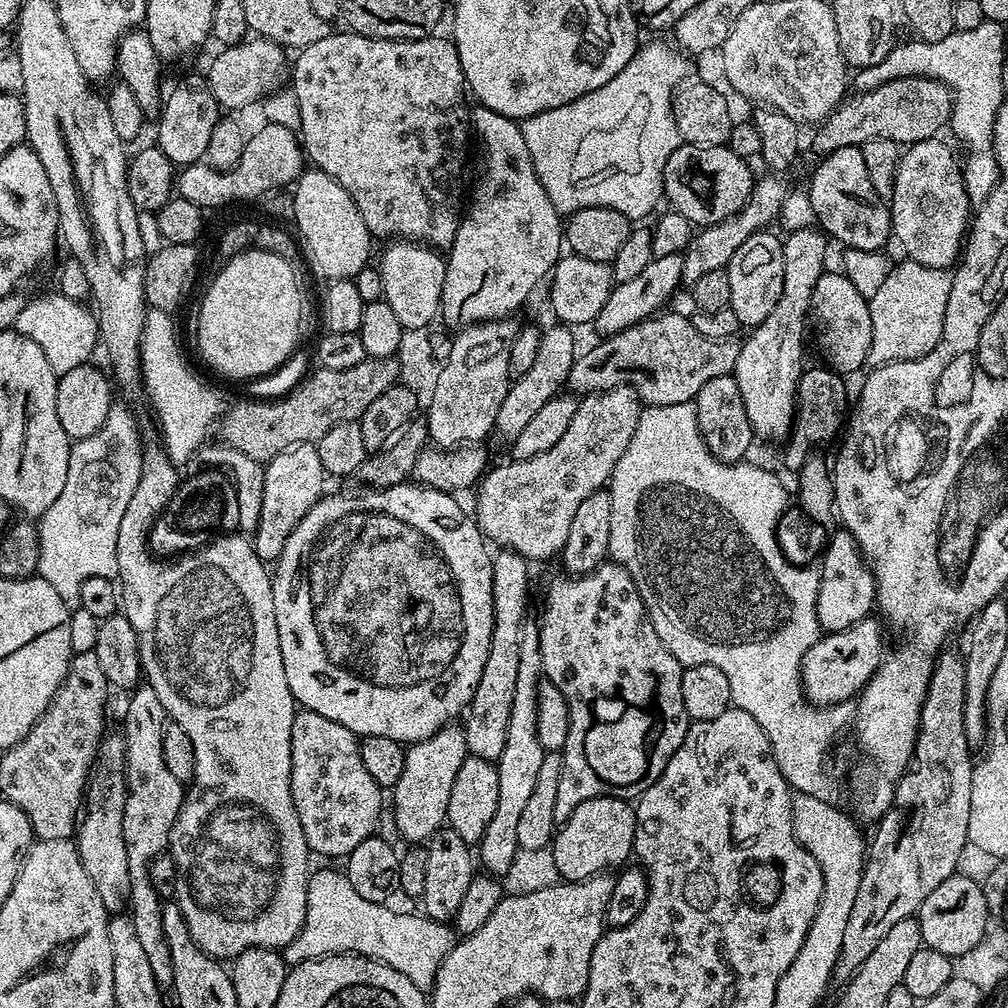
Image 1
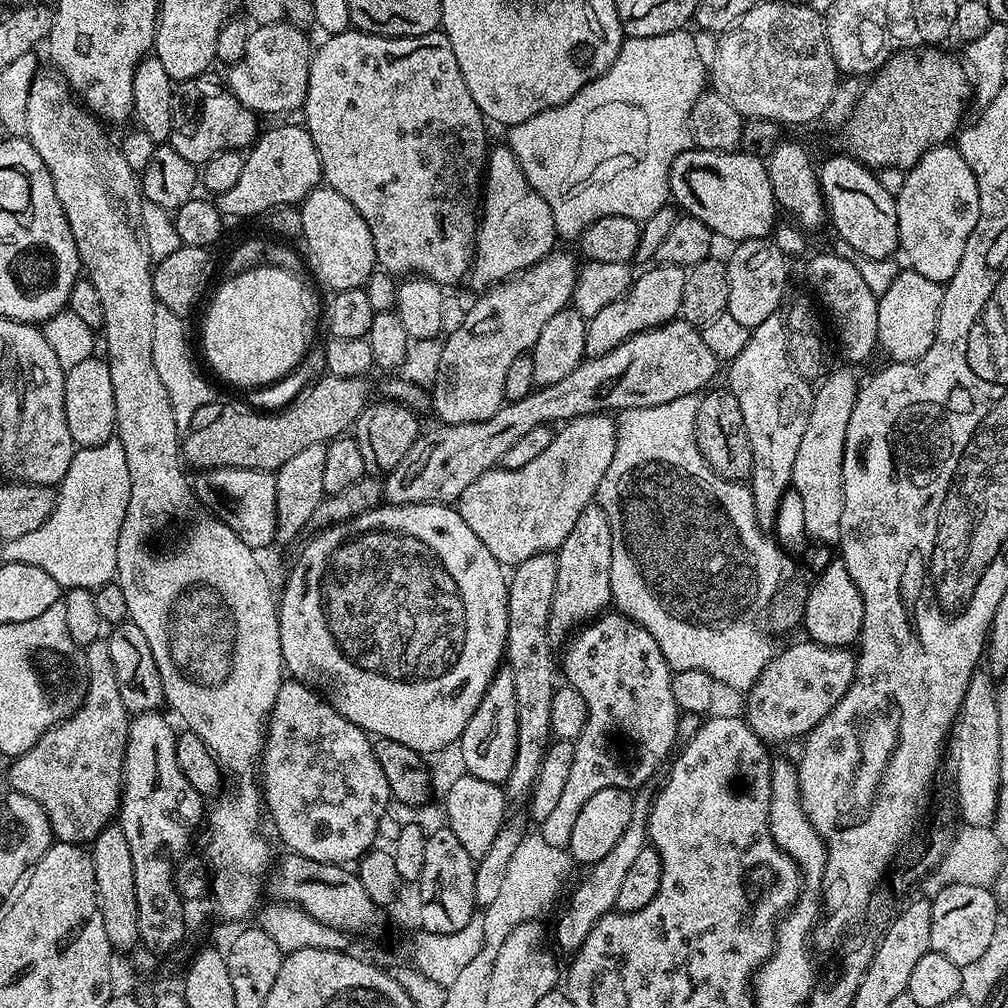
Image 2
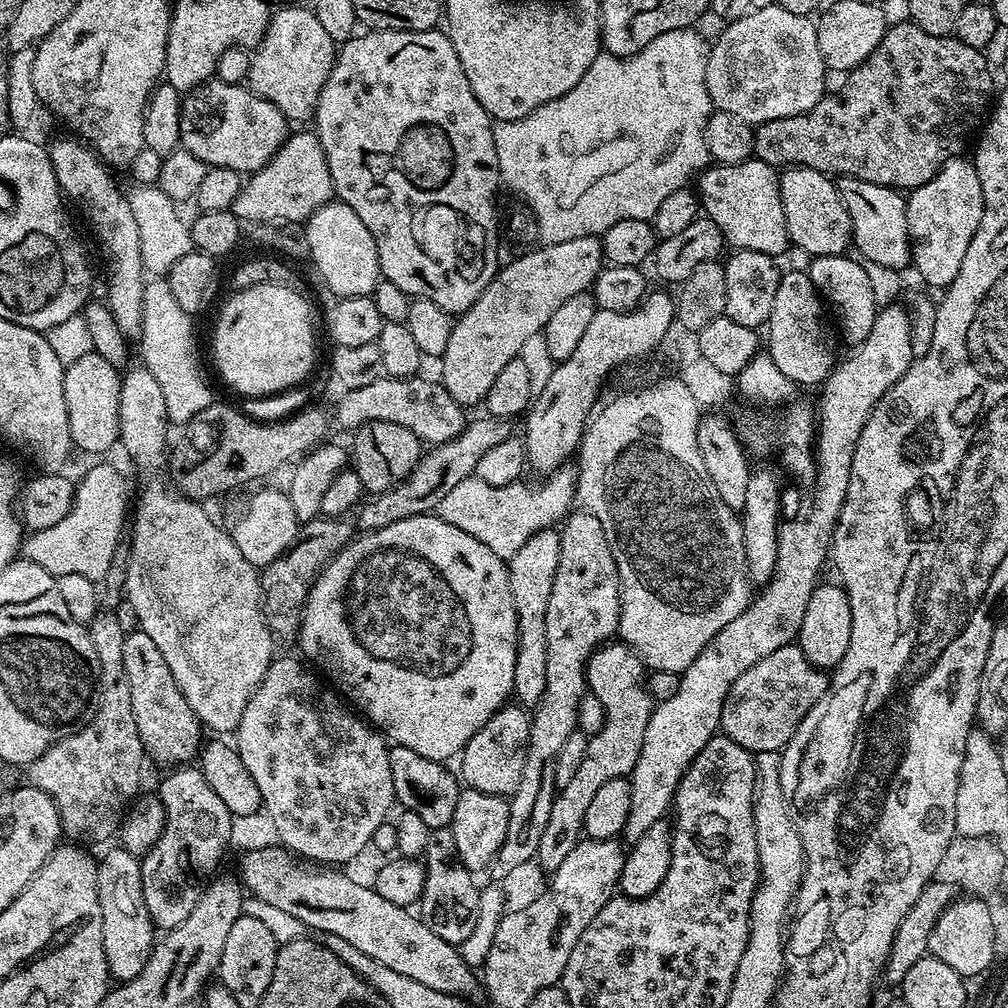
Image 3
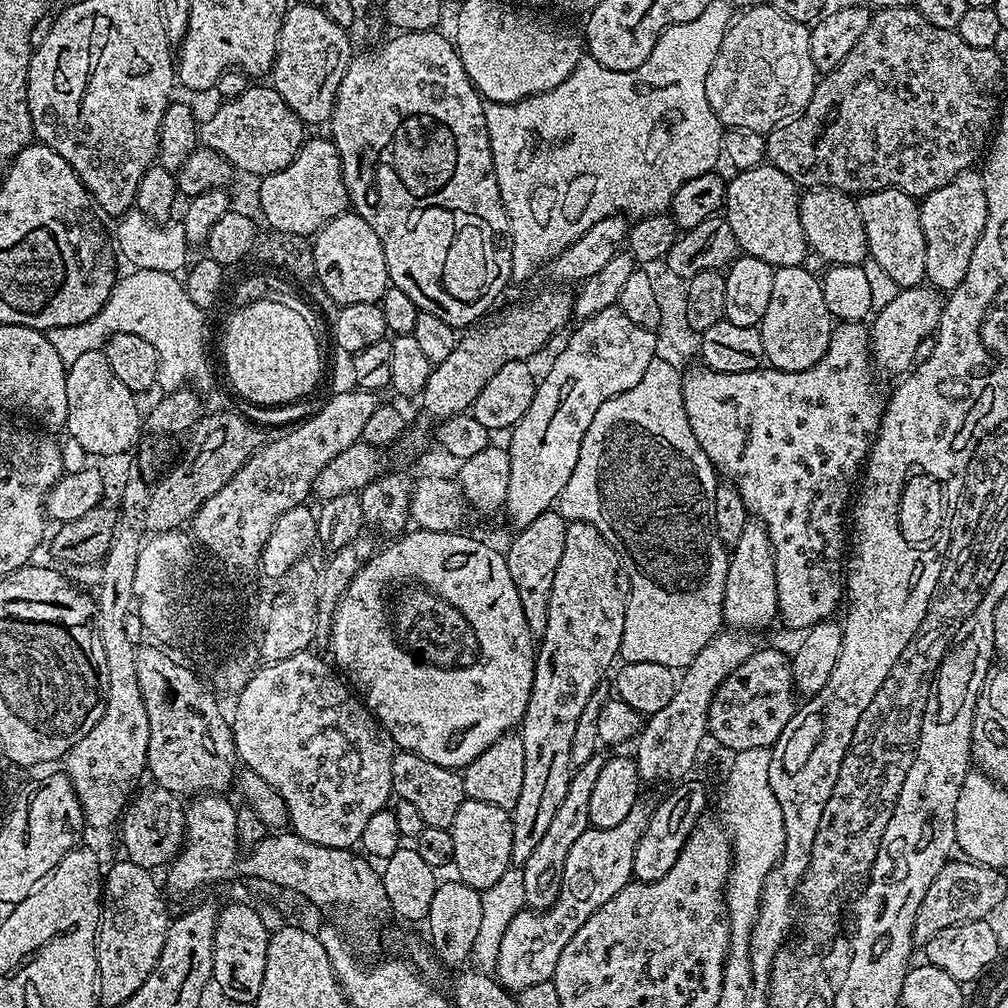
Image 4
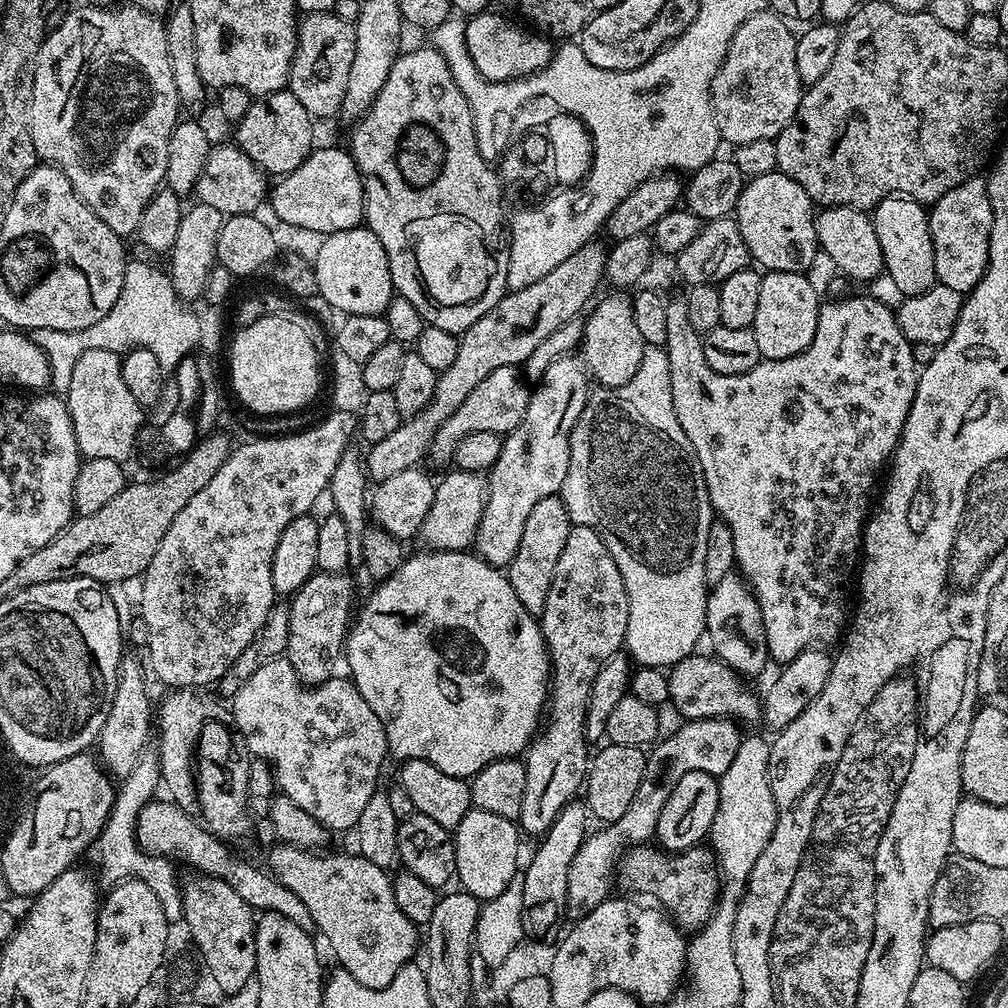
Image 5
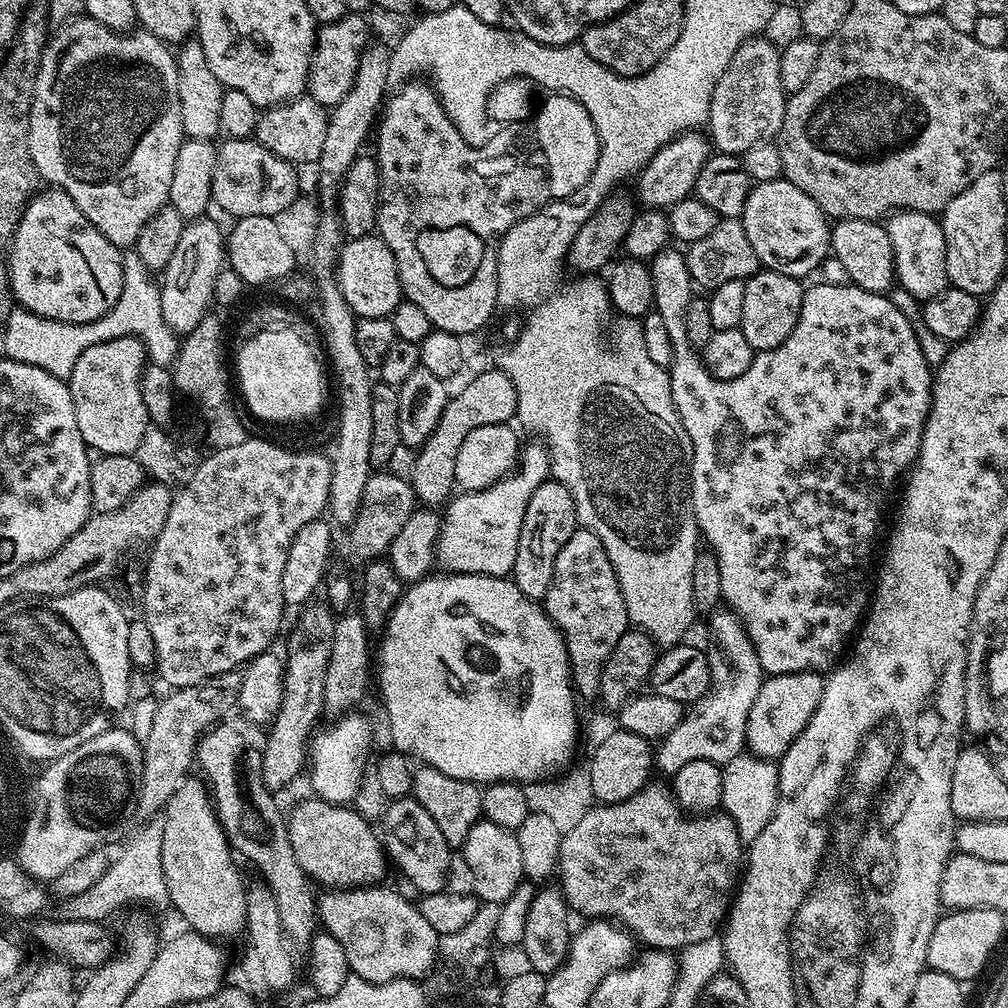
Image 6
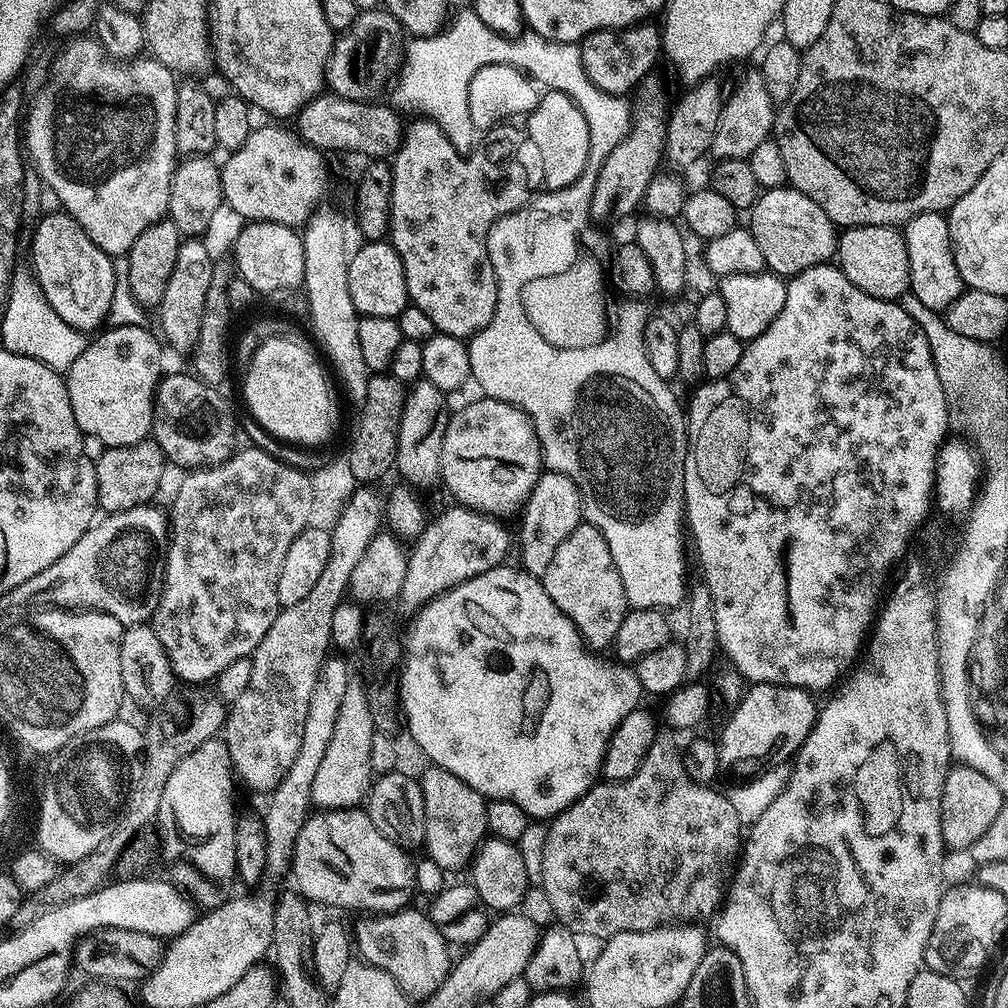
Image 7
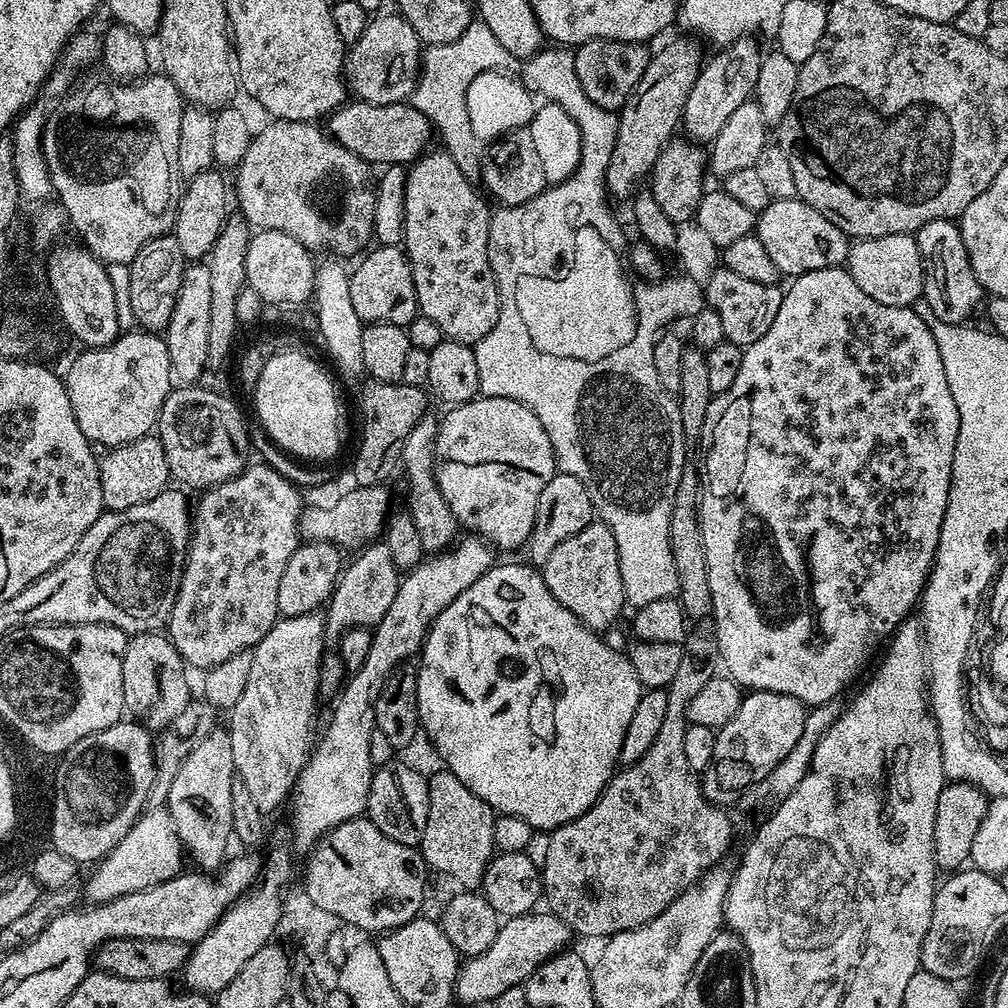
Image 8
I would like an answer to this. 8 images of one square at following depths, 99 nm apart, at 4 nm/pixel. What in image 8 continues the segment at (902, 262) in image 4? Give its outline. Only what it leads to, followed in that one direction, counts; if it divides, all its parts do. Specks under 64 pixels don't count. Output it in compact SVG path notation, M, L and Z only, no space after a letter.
M935 220L926 222L914 234L918 242L918 250L924 263L924 295L922 297L947 324L963 325L964 320L985 299L984 287L974 276L970 266L970 258L966 254L966 242L962 242L959 227L950 220Z

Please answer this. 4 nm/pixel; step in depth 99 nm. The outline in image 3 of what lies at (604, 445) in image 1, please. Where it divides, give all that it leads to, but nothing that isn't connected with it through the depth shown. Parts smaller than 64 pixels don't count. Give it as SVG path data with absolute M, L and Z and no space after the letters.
M572 466L557 468L541 484L524 484L517 482L506 486L490 486L490 482L473 474L468 476L446 498L442 498L438 514L450 526L458 526L458 530L466 530L470 538L478 538L494 554L502 558L510 558L518 550L522 550L522 542L543 528L559 525L573 511L576 499L577 469Z

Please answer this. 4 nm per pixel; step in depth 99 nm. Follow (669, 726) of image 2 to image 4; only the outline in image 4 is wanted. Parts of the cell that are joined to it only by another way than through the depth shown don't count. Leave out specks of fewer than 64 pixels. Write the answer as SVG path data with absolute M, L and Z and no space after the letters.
M597 754L590 758L590 762L579 765L572 773L572 780L566 790L566 798L562 798L562 806L558 806L554 819L546 829L542 842L534 849L534 854L526 858L522 865L524 869L524 889L526 890L525 905L532 910L548 908L560 896L562 886L562 870L566 866L566 854L574 847L574 842L582 838L582 834L589 828L590 818L590 790L594 790L594 782L598 779L598 770L602 770L605 757Z

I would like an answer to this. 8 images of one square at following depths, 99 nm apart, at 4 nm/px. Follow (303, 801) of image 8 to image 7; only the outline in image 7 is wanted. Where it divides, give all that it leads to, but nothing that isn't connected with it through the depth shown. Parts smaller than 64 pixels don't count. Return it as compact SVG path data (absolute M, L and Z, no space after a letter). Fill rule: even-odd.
M451 506L440 517L429 519L427 526L420 536L415 537L408 554L408 569L406 582L402 582L402 590L398 597L399 603L404 603L411 610L419 610L429 604L436 596L449 592L462 582L475 576L486 574L486 570L494 570L505 563L508 556L508 547L513 547L514 536L508 533L508 528L503 519L489 515L486 512L475 512L472 508ZM350 690L343 699L338 722L334 722L334 738L326 748L326 758L322 758L322 766L318 766L314 780L312 795L321 809L354 808L367 797L374 783L370 746L374 746L376 734L374 718L370 718L370 706L366 706L363 691Z

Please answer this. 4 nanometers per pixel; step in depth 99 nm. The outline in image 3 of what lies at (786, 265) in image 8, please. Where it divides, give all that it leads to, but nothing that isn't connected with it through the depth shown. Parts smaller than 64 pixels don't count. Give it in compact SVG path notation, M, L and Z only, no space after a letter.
M755 158L737 164L713 163L700 173L698 183L698 195L707 219L716 223L733 249L758 250L780 258L790 248L786 210L782 210L780 177L773 165Z

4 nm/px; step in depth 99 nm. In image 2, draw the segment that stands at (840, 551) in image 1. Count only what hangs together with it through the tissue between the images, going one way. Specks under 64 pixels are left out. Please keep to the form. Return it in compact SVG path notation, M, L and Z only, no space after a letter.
M832 562L819 573L820 576L808 588L808 597L804 607L802 628L807 639L814 644L827 648L851 649L859 641L862 622L864 621L864 603L854 578L845 570L843 563Z

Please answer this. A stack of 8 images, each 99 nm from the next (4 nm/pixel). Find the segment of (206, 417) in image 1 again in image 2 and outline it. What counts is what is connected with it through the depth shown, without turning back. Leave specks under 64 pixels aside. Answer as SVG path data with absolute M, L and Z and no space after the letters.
M156 305L154 310L154 370L158 370L158 378L162 378L162 386L170 394L170 402L174 406L176 424L182 430L192 426L194 414L202 406L213 403L212 388L200 377L196 364L192 361L192 352L188 349L188 332L184 329L185 317L166 310L166 306Z

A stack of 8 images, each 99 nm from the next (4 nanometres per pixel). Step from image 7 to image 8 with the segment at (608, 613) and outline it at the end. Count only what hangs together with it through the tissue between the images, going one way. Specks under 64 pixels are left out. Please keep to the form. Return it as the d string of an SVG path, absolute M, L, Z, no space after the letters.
M590 523L578 530L574 538L558 542L542 566L542 575L550 594L554 594L566 610L573 612L581 624L597 634L610 627L619 618L620 611L626 608L622 570L618 566L618 546L606 523Z

